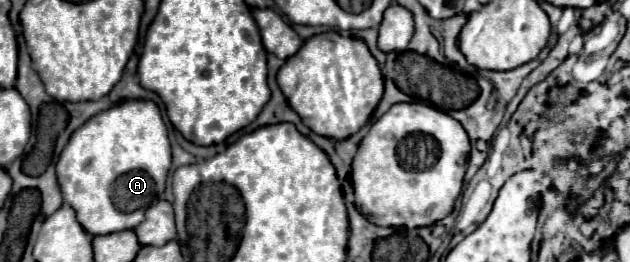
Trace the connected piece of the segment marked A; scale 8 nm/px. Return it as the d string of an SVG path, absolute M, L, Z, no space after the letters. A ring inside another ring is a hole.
M122 101L94 117L70 135L56 163L62 197L76 211L78 223L90 235L134 229L144 221L148 205L166 189L172 147L160 107L154 101Z

